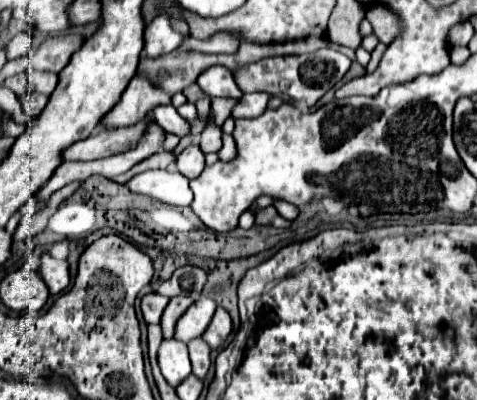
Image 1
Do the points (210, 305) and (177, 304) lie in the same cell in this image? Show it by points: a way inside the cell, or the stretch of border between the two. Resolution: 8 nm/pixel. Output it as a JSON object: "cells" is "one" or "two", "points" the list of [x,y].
{"cells":"two","points":[[173,339],[178,319],[194,303],[194,299]]}

